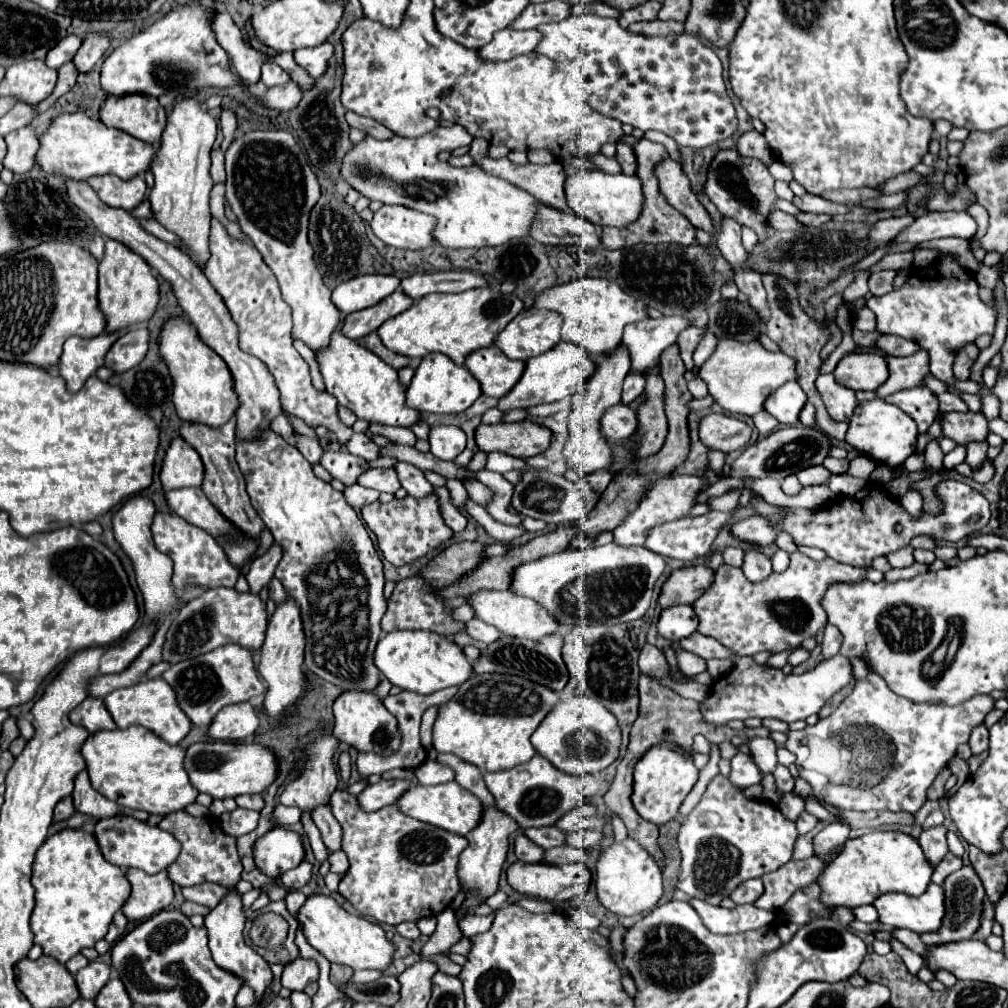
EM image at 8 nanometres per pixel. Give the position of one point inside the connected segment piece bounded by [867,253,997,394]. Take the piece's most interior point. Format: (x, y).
(938, 308)

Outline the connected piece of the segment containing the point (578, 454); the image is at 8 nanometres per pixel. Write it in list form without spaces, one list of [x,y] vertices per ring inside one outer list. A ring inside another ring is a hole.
[[[621,344],[613,348],[611,352],[605,352],[599,362],[595,362],[595,372],[591,374],[587,388],[581,396],[573,396],[573,410],[569,414],[569,432],[573,440],[565,442],[563,456],[567,460],[567,468],[575,468],[581,476],[591,474],[593,470],[609,468],[613,464],[611,458],[611,448],[603,440],[599,432],[599,418],[603,412],[621,402],[621,388],[623,388],[623,378],[631,370],[631,360],[629,360],[629,350],[625,350]]]

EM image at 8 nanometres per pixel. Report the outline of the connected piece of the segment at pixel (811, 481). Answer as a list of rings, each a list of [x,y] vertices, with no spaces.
[[[813,466],[813,468],[805,468],[797,474],[799,482],[803,486],[815,486],[815,484],[825,484],[829,480],[831,472],[825,466]]]

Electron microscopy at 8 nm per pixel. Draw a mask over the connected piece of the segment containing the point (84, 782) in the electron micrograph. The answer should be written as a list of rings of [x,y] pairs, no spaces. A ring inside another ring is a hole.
[[[85,770],[79,772],[75,778],[73,802],[77,812],[89,814],[93,818],[109,818],[109,816],[115,816],[119,810],[119,806],[113,800],[101,796],[97,790],[91,788],[91,780]]]

